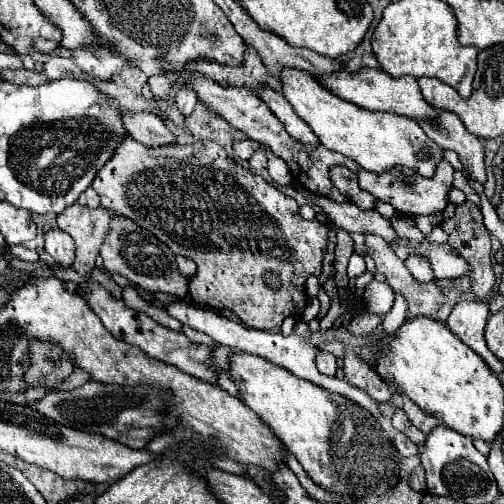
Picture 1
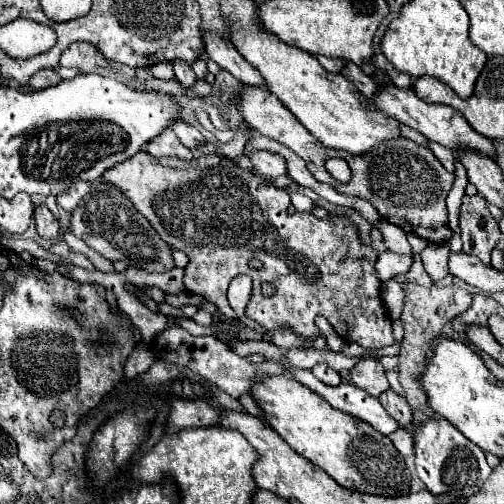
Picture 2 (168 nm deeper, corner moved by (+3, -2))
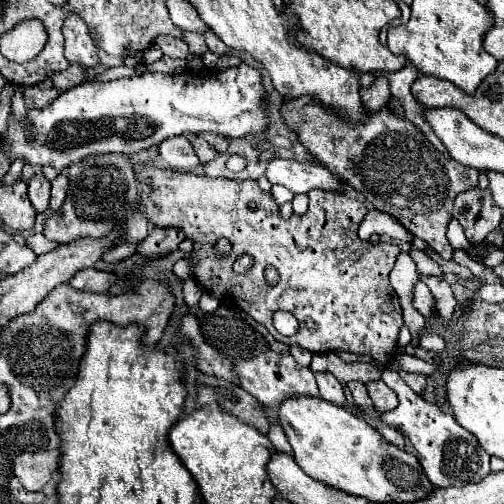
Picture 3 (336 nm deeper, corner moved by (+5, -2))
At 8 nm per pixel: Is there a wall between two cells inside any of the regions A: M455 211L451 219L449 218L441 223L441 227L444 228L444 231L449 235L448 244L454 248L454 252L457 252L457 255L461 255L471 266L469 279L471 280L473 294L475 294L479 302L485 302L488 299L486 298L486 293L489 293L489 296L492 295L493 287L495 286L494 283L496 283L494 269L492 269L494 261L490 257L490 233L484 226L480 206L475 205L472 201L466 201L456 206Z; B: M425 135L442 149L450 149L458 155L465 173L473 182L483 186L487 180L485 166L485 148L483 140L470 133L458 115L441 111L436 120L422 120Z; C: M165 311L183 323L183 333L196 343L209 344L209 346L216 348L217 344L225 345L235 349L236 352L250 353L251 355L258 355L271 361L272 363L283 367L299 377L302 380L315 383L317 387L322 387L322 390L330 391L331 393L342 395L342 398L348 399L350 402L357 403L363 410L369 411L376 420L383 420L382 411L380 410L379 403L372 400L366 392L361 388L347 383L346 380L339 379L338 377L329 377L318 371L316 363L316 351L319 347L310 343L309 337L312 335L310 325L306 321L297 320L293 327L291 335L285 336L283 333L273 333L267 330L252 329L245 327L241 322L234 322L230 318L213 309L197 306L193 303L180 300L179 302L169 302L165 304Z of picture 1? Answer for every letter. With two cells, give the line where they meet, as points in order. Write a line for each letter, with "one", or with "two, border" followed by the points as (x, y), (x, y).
A: one
B: one
C: two, border (183, 325), (188, 324), (203, 332), (216, 344)

